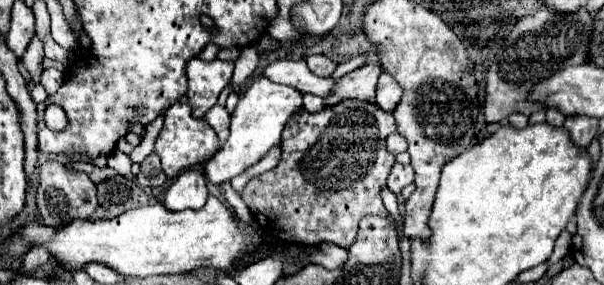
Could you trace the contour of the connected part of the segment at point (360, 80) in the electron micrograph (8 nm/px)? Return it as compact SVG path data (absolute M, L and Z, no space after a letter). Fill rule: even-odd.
M366 63L366 65L358 67L358 69L354 69L352 73L338 79L332 97L328 97L324 103L334 105L334 103L340 103L342 99L374 101L378 77L382 75L382 71L384 69L378 67L378 63Z

